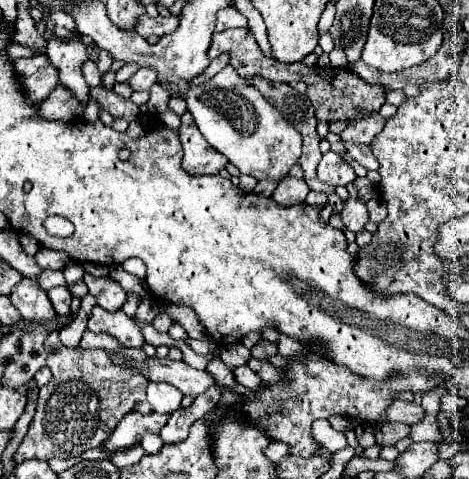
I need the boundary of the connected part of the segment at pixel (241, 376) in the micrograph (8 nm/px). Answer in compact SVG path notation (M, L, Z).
M242 365L242 367L236 367L234 371L234 379L236 379L236 383L238 385L244 385L244 387L248 387L248 389L256 389L256 387L260 387L260 377L248 367L248 365Z

